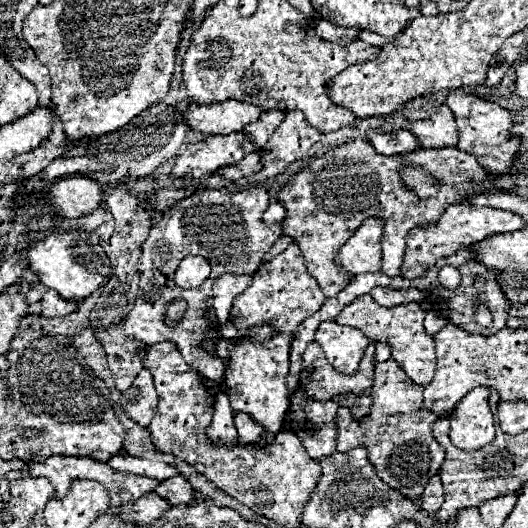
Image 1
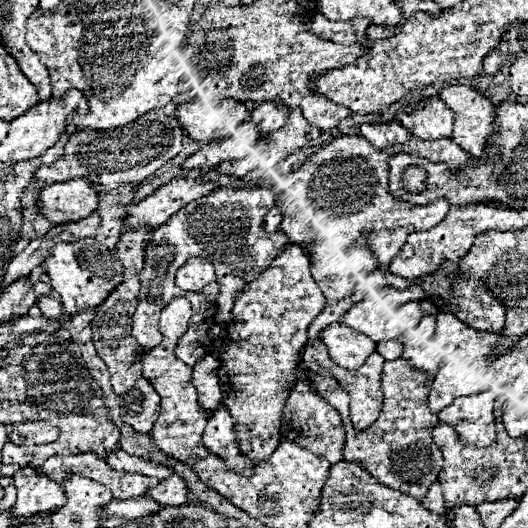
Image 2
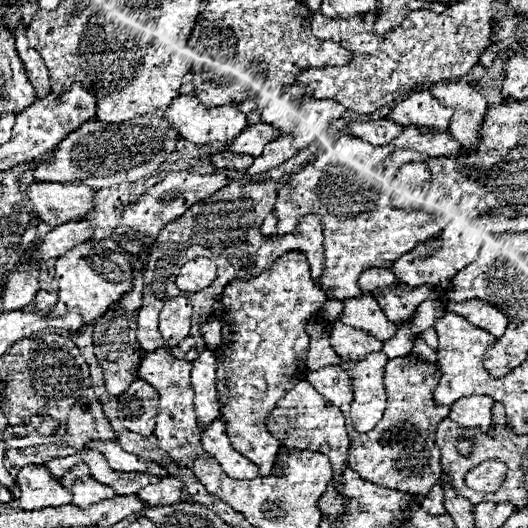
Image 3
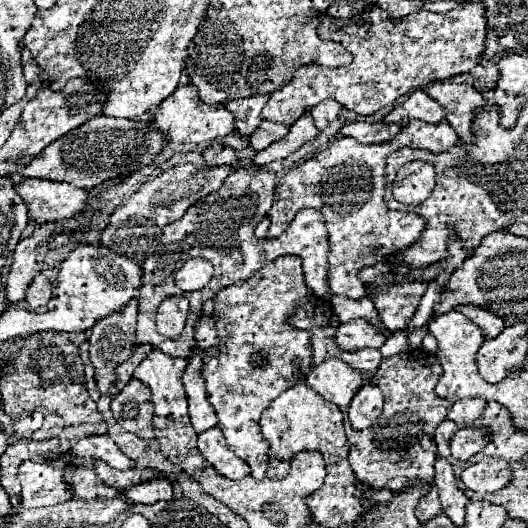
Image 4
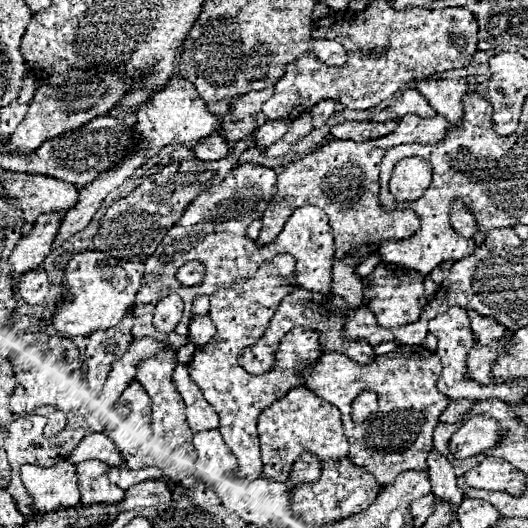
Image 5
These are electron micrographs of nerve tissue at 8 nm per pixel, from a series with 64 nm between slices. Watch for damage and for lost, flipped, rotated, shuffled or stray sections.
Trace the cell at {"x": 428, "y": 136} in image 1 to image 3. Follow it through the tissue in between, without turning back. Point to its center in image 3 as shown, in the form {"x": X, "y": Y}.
{"x": 423, "y": 108}

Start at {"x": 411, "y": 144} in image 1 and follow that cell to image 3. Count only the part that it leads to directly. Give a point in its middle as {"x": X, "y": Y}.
{"x": 382, "y": 132}

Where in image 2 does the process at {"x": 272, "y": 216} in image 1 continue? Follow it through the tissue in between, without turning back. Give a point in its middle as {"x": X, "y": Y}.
{"x": 271, "y": 222}

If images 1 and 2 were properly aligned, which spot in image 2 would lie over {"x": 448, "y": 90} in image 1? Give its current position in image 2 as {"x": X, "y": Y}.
{"x": 446, "y": 88}

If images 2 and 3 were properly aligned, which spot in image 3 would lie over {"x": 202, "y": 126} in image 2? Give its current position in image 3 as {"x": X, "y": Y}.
{"x": 203, "y": 126}

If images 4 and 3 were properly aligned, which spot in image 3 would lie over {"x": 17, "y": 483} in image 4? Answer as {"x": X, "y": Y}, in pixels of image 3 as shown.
{"x": 20, "y": 485}

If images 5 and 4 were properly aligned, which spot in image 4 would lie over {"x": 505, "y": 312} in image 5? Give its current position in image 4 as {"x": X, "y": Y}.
{"x": 508, "y": 314}

